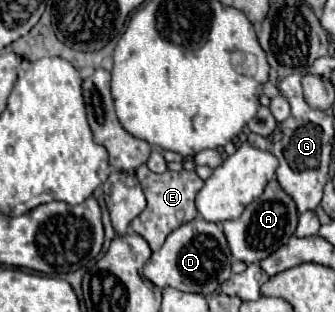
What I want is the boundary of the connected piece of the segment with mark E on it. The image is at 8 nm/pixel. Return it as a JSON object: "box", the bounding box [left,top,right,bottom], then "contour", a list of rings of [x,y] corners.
{"box":[130,165,204,251],"contour":[[[146,165],[138,167],[136,169],[136,175],[138,175],[138,181],[142,185],[142,191],[146,195],[146,209],[130,223],[130,227],[142,235],[150,249],[156,251],[162,247],[164,239],[168,237],[170,231],[174,231],[176,227],[180,227],[182,223],[188,223],[196,217],[196,205],[194,205],[194,199],[196,199],[196,193],[202,189],[204,181],[196,175],[196,171],[164,171],[160,175],[152,173]]]}

